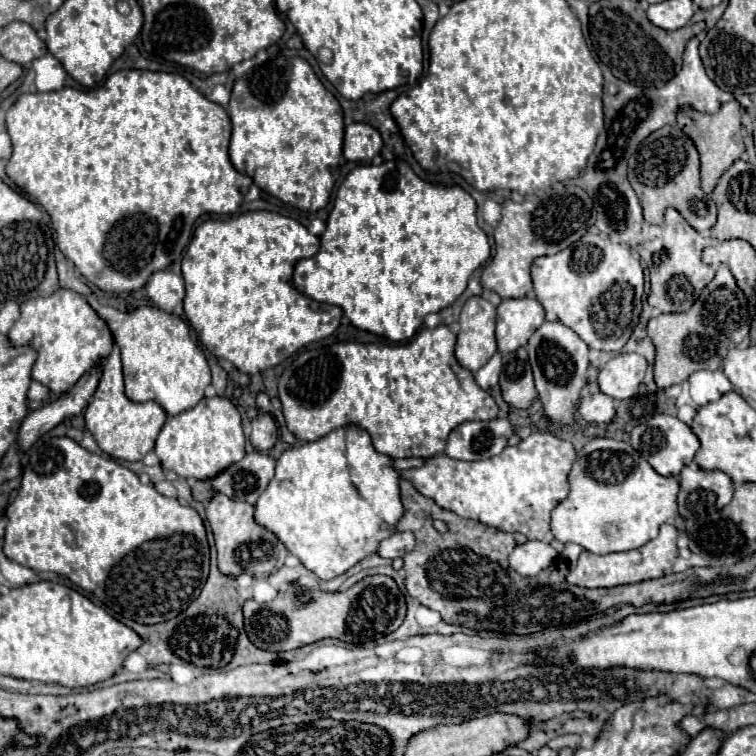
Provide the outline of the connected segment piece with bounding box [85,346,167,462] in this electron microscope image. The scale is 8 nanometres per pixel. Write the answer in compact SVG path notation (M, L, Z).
M115 346L111 356L107 358L107 362L103 364L103 374L101 374L99 386L85 410L85 428L93 434L93 438L97 440L97 444L103 452L107 452L109 456L119 458L119 460L135 462L135 460L143 460L145 454L149 450L153 450L155 438L161 432L165 420L167 420L167 414L157 402L151 400L151 402L139 404L139 402L131 402L125 396L121 356L119 356L119 348Z

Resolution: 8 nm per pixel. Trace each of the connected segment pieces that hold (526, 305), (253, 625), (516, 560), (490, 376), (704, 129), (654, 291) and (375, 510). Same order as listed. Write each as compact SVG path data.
M503 298L497 306L495 330L499 350L515 352L525 346L543 322L543 306L535 298Z
M367 576L345 592L293 588L279 592L275 600L265 604L247 600L243 606L243 614L247 636L257 648L269 652L283 652L301 648L323 638L339 638L351 644L377 640L395 632L401 626L407 614L407 604L393 578Z
M531 540L515 546L515 550L509 554L509 564L521 576L537 576L555 558L557 558L557 550L551 544Z
M495 354L483 368L475 372L475 380L483 390L489 390L498 384L499 374L501 374L501 354Z
M729 100L721 106L717 114L705 114L697 112L691 106L683 106L677 116L679 128L695 142L699 156L701 156L701 188L705 194L709 194L721 174L745 152L743 144L743 134L741 134L741 106L737 100Z
M667 208L663 222L663 238L661 250L653 252L649 276L651 276L651 294L647 302L661 312L685 312L699 298L701 290L713 280L715 270L701 262L701 252L705 246L713 246L717 240L703 238L695 232L695 228L685 228L687 220L675 210Z
M347 424L315 442L305 442L299 448L287 448L281 454L275 478L255 504L255 520L271 530L285 544L285 548L321 580L333 580L365 556L375 554L377 546L395 534L395 526L405 514L399 482L401 474L393 468L393 458L373 448L373 440L365 428Z

